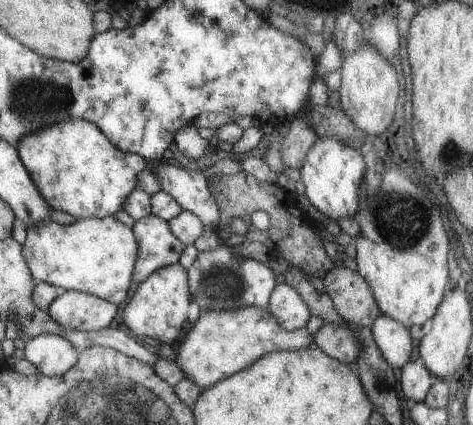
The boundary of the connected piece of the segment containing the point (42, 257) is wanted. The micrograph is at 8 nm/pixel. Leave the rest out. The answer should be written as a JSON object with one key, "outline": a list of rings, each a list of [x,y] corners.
{"outline":[[[113,215],[83,218],[68,225],[49,219],[26,229],[22,253],[33,281],[65,290],[85,292],[119,305],[127,297],[129,281],[138,255],[138,243],[131,228]]]}

